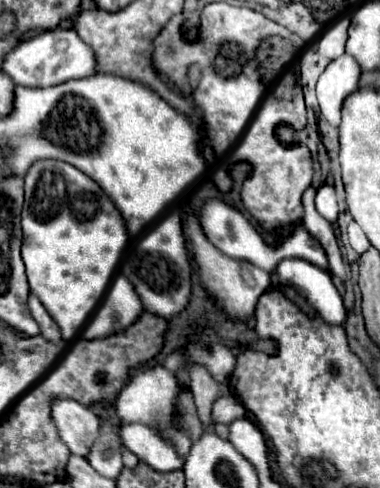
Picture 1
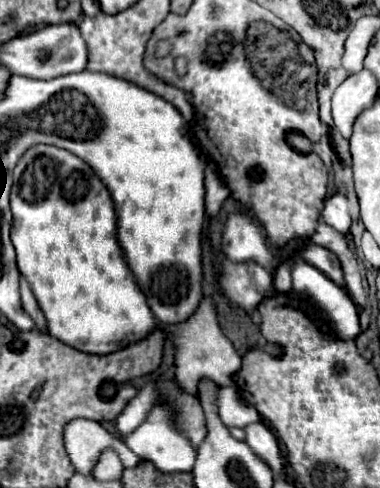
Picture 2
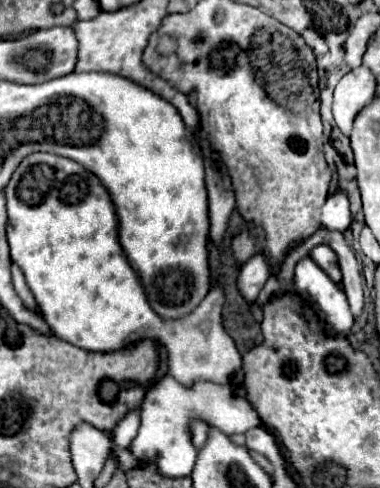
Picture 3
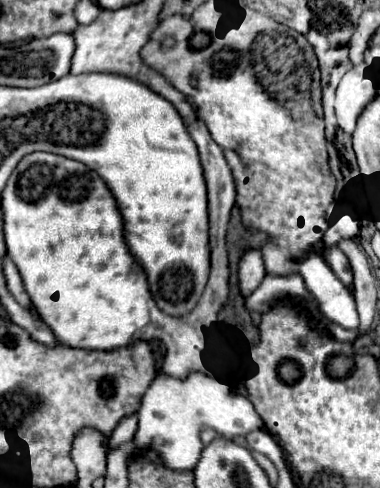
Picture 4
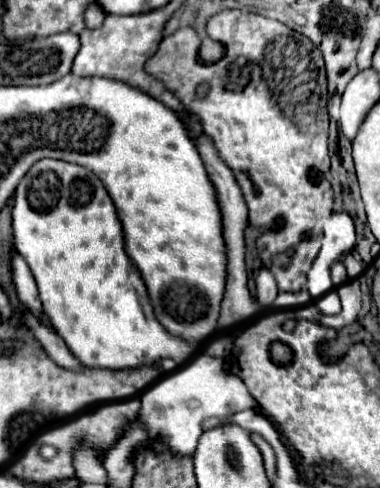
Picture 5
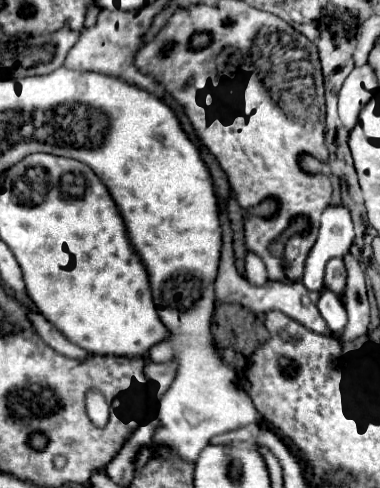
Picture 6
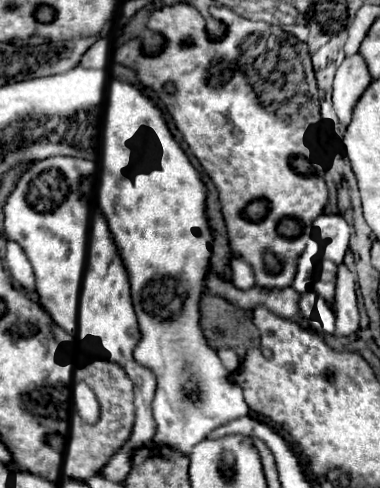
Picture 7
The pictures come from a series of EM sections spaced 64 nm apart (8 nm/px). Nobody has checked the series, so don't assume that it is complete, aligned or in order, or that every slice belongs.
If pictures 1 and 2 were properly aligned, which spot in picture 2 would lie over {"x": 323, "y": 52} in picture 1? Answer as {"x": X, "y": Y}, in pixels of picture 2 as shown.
{"x": 339, "y": 67}

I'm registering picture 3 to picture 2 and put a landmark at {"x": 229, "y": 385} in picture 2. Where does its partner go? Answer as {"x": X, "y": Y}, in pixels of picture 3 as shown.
{"x": 228, "y": 388}

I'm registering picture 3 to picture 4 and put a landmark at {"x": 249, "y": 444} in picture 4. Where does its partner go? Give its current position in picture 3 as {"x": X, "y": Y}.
{"x": 247, "y": 442}

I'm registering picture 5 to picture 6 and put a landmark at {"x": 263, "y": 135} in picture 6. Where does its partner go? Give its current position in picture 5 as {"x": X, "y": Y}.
{"x": 273, "y": 151}

